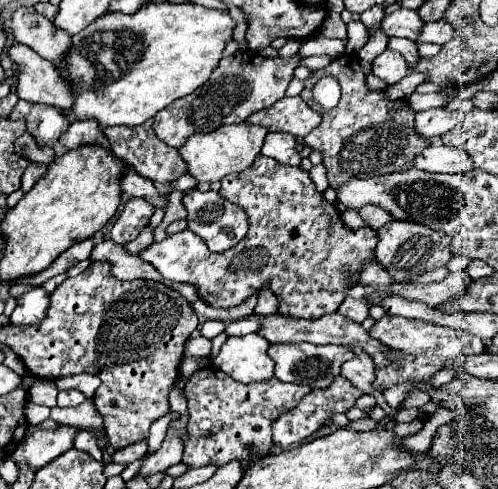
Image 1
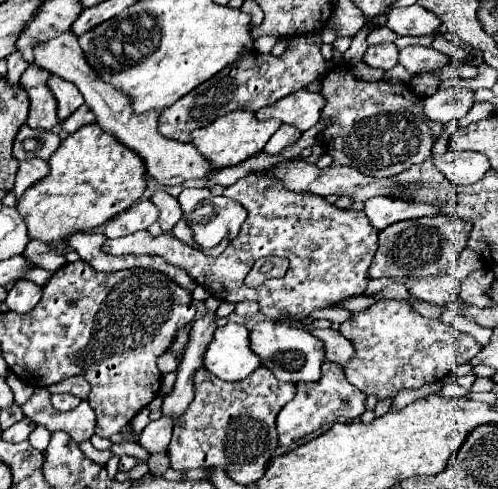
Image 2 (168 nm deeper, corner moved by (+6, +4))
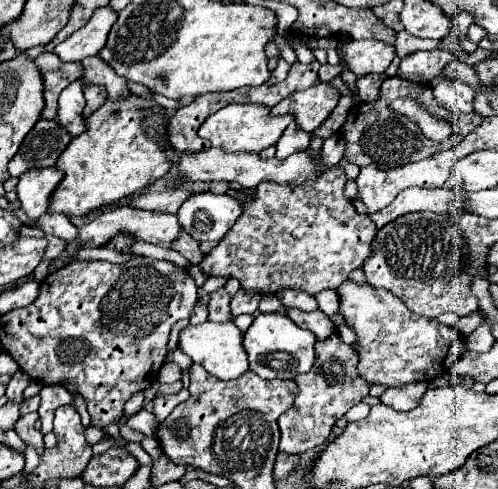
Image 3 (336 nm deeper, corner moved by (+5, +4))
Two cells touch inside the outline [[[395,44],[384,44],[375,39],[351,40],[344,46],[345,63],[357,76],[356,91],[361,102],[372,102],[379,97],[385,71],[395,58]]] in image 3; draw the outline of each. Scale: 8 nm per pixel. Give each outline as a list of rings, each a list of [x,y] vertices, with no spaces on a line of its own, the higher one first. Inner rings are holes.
[[[375,39],[351,40],[344,46],[345,63],[356,76],[385,74],[395,55],[395,44],[384,44]]]
[[[369,73],[357,76],[356,91],[361,102],[372,102],[379,97],[381,84],[387,75],[380,73]]]

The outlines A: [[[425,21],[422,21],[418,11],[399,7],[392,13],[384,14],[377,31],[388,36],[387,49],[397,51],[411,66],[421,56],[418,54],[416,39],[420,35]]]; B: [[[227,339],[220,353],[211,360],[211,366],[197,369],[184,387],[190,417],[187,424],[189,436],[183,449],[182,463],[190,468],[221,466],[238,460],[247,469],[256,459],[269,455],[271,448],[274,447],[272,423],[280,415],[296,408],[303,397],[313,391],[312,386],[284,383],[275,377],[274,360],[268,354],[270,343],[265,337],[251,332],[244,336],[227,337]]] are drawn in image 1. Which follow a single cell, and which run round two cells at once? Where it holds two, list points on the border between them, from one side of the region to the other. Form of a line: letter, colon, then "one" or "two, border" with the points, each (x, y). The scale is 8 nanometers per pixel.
A: two, border (389, 38), (391, 36), (401, 36), (410, 38), (415, 42)
B: two, border (211, 366), (216, 366), (236, 380), (246, 383), (268, 380), (274, 377)

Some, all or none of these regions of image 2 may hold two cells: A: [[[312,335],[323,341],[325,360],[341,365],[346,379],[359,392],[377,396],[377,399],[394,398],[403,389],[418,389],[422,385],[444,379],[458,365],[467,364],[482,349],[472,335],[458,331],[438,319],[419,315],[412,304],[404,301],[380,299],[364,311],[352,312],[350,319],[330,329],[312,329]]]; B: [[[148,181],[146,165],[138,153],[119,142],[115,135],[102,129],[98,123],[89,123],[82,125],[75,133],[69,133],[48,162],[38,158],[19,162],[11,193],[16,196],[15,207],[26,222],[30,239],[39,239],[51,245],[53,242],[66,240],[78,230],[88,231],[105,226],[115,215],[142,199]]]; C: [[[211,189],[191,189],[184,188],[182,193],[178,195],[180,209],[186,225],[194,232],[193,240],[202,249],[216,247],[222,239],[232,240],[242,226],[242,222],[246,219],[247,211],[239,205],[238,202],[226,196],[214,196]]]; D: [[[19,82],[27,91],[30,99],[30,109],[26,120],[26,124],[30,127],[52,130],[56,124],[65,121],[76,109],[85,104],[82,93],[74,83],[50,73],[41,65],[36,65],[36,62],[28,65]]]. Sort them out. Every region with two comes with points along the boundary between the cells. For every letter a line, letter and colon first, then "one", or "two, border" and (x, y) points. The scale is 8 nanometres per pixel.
A: two, border (337, 327), (337, 330), (352, 345), (353, 353), (345, 366)
B: two, border (47, 162), (49, 173), (42, 180), (33, 184), (17, 200)
C: one
D: two, border (53, 74), (48, 79), (47, 86), (55, 97), (55, 113), (59, 122)

